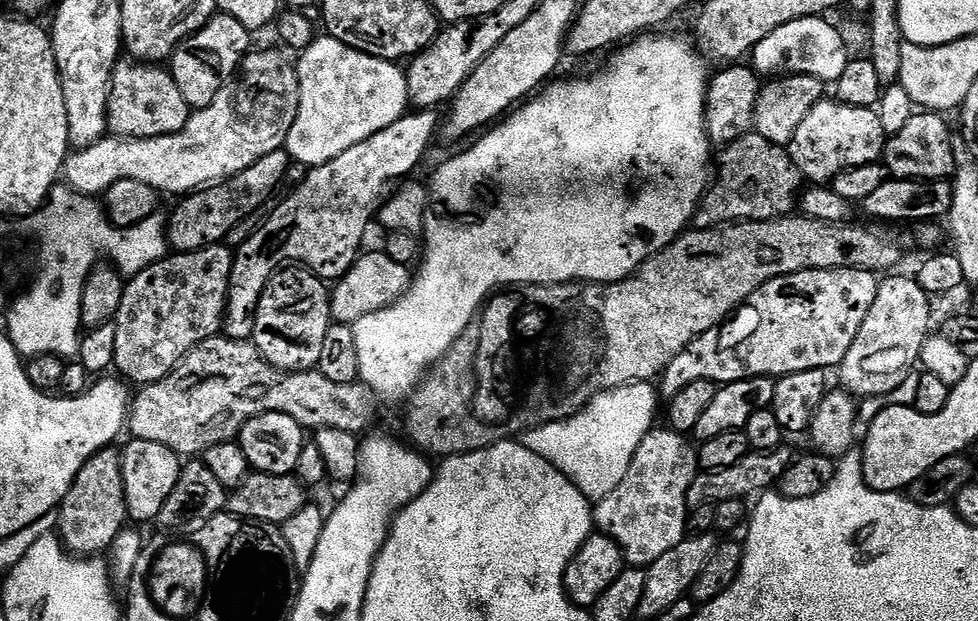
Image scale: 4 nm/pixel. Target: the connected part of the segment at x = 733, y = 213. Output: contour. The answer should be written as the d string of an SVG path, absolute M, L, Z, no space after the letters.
M753 130L734 143L723 145L721 152L724 153L719 153L720 169L715 169L714 183L705 191L696 210L696 228L715 228L745 220L775 220L797 207L802 177L787 147L772 144Z

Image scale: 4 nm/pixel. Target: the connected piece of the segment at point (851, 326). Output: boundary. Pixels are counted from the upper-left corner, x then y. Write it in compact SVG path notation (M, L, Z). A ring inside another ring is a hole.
M805 268L802 272L768 280L719 328L706 330L689 348L681 350L672 359L671 371L688 372L688 380L711 380L723 386L755 376L779 378L802 370L835 369L846 358L854 338L858 338L862 322L866 322L866 314L870 314L870 306L874 306L877 287L877 273L857 268Z

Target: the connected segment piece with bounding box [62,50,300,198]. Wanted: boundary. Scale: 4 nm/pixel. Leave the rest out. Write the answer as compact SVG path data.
M253 51L245 59L235 83L220 92L210 106L195 109L189 115L186 126L174 134L150 139L105 136L90 147L69 153L62 165L62 174L67 185L84 195L100 196L115 182L132 180L147 184L157 193L174 194L178 198L213 184L227 182L233 176L242 174L242 170L254 166L254 162L266 158L271 152L281 151L296 117L296 107L300 101L300 79L296 73L297 61L287 51L279 51Z

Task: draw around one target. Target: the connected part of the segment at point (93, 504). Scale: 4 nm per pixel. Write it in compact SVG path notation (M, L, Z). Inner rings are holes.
M109 446L91 456L59 506L58 534L61 543L74 554L92 556L107 551L128 520L122 460L116 450Z

